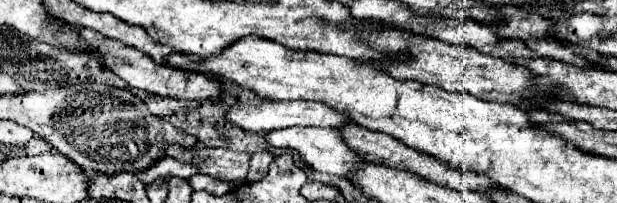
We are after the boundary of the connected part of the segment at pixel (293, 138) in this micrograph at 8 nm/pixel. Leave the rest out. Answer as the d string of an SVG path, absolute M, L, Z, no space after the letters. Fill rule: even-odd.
M292 126L292 128L280 128L280 130L268 130L268 132L262 132L260 134L270 146L276 146L276 148L290 148L290 150L296 150L300 154L300 158L310 164L314 170L318 172L328 172L328 174L334 174L334 176L340 176L340 178L350 178L350 170L362 162L362 158L358 154L354 154L342 140L340 132L334 128L334 130L328 130L328 128L316 128L316 126Z

